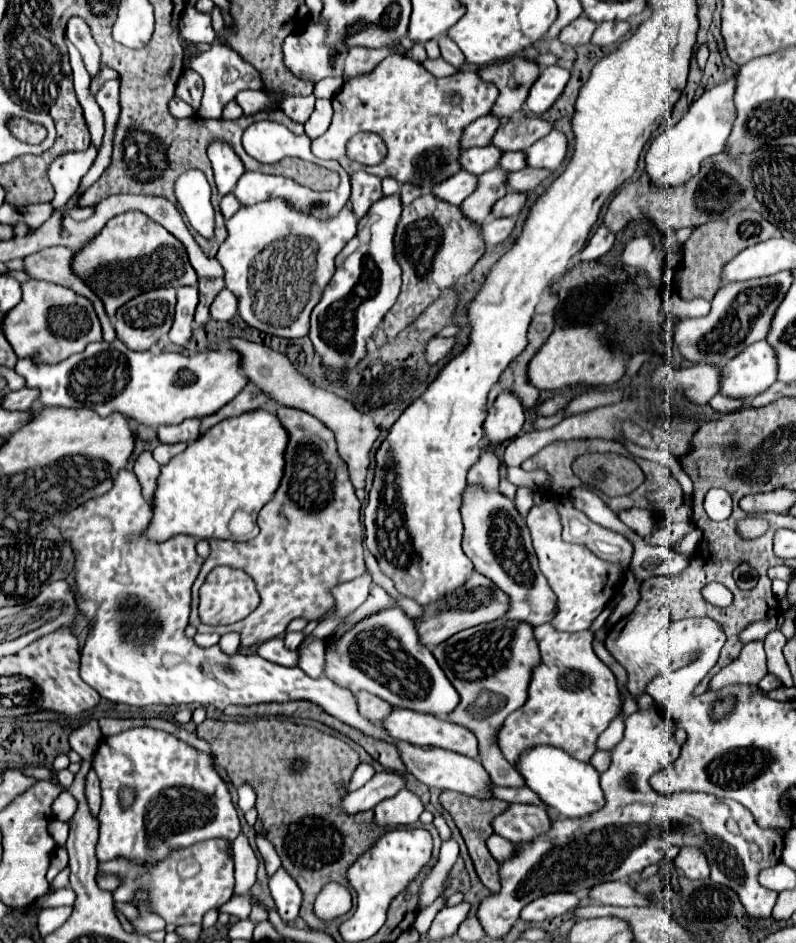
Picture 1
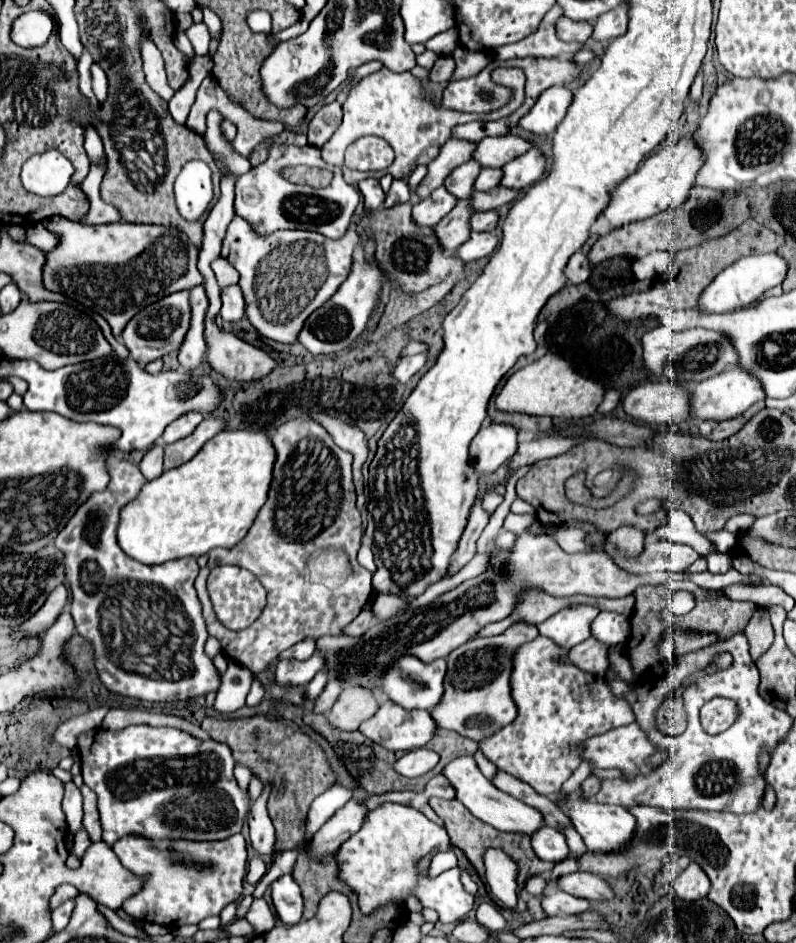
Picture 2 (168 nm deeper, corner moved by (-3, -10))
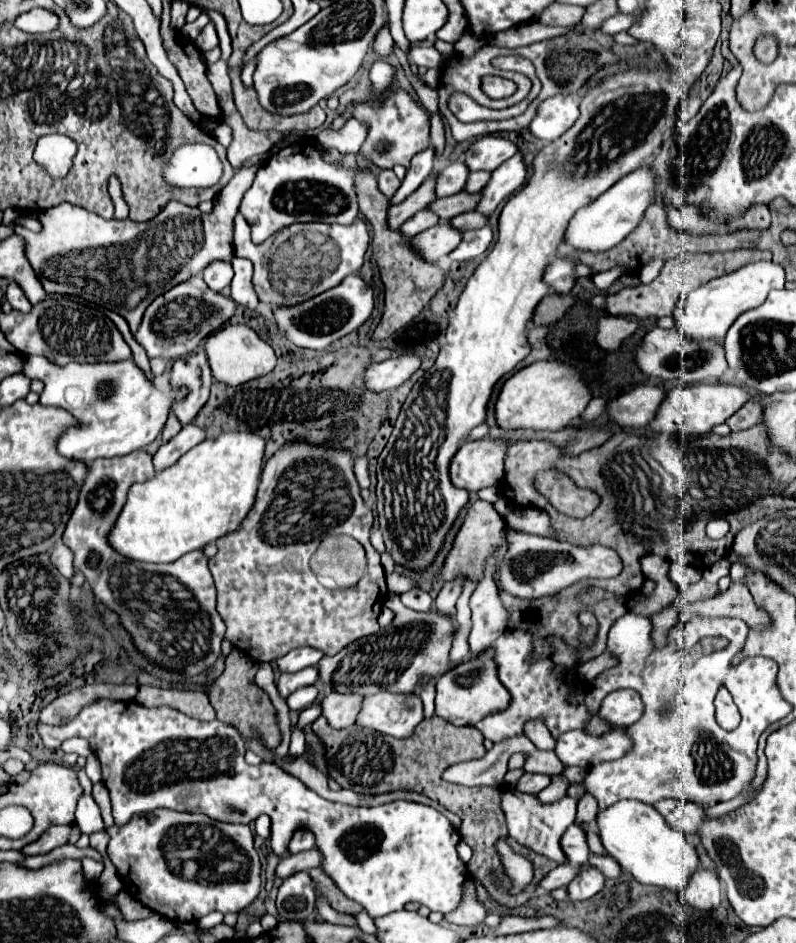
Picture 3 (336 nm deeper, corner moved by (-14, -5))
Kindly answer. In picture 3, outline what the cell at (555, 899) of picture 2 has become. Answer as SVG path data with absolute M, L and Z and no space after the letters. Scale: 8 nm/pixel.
M592 864L578 866L578 870L578 878L574 878L574 882L570 882L568 886L568 896L570 900L588 900L604 888L606 878Z

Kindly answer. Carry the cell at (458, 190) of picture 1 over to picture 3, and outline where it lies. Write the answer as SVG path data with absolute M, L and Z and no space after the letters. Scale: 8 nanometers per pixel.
M420 210L418 214L414 214L412 218L408 218L404 224L402 224L402 234L404 236L408 236L408 238L412 238L412 236L416 236L418 232L422 232L422 230L428 230L428 228L432 228L432 226L436 226L438 224L438 216L434 214L434 212L430 212L430 210Z

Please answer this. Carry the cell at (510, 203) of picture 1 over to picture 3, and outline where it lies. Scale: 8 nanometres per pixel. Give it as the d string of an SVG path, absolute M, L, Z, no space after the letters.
M466 212L466 214L458 214L454 218L448 220L448 224L452 228L456 228L458 232L466 232L466 230L472 230L472 228L478 228L478 226L486 226L486 218L478 212Z

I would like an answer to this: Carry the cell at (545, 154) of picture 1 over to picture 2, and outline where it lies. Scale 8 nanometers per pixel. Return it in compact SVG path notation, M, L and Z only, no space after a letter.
M531 147L527 153L523 153L521 157L509 161L503 167L503 187L513 187L513 189L527 189L531 187L531 183L537 183L539 179L543 179L547 171L547 157L537 149Z

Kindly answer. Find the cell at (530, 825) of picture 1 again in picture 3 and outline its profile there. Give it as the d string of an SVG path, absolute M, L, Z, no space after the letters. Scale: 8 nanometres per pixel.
M572 824L566 830L566 834L562 836L562 850L566 852L568 862L572 866L586 864L588 856L590 856L590 848L588 848L588 842L586 842L586 832L580 826Z

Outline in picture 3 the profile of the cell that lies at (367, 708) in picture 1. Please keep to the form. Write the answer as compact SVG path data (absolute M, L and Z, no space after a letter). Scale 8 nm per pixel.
M330 692L324 696L320 702L322 706L322 716L328 720L332 728L348 728L354 724L358 712L360 712L362 696L358 694L340 694L340 692Z

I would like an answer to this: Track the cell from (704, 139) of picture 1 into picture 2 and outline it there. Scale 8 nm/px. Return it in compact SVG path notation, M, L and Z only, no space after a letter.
M693 131L687 133L677 145L667 145L659 149L657 153L649 155L641 169L637 169L631 177L627 177L615 191L607 205L607 209L601 213L603 219L607 219L611 229L617 229L621 225L627 225L631 221L647 219L651 215L657 215L665 209L681 207L697 179L697 173L701 165L705 163L707 153L699 147L695 141Z

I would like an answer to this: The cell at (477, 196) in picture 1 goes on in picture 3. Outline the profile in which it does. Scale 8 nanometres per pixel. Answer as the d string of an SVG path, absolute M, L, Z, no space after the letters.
M440 222L434 228L424 230L422 234L416 234L410 240L410 246L416 250L416 254L420 254L422 260L436 262L438 258L450 254L450 250L454 250L454 246L458 246L460 240L462 240L462 234L458 230L454 230L446 222Z

